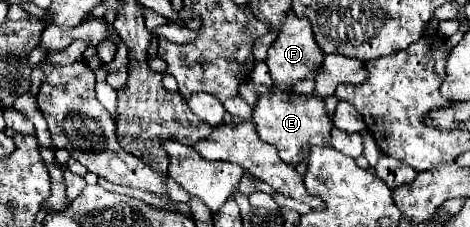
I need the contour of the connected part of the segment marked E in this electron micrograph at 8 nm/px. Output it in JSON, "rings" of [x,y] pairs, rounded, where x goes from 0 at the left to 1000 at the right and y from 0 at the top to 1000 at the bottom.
{"rings":[[[551,410],[547,471],[538,489],[538,533],[547,551],[547,586],[564,630],[577,630],[589,648],[594,692],[615,718],[615,727],[636,727],[636,683],[645,665],[645,639],[666,648],[666,639],[691,639],[700,648],[704,612],[704,568],[709,568],[709,507],[696,489],[691,454],[683,427],[645,427],[636,419],[640,445],[598,445],[589,419],[577,410]]]}

